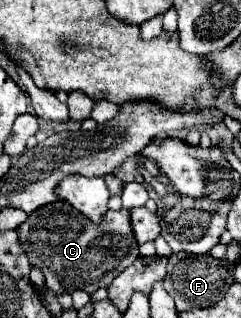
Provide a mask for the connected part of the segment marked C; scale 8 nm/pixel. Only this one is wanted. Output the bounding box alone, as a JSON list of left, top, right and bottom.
[16,201,138,293]

